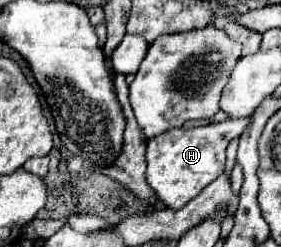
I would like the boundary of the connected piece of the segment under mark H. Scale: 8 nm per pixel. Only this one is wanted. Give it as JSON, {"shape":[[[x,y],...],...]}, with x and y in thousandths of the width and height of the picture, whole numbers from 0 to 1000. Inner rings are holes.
{"shape":[[[794,486],[779,502],[730,502],[680,526],[623,518],[523,575],[523,745],[544,761],[559,802],[609,850],[651,842],[687,810],[730,753],[794,704],[801,607],[815,575],[858,551],[879,518],[879,486]]]}

